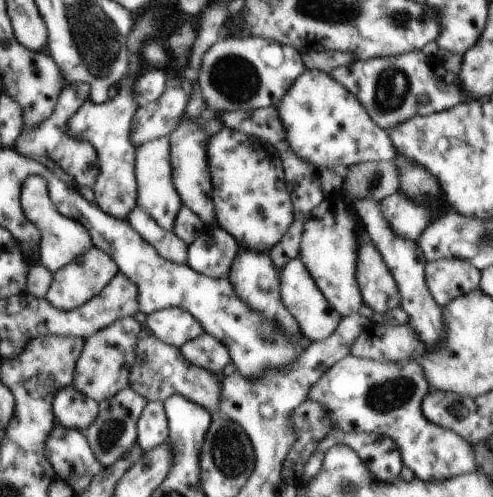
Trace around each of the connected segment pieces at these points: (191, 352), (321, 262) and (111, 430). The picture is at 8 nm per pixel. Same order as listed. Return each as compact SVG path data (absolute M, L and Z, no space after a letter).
M206 333L188 341L179 349L194 366L204 367L215 375L216 372L222 372L230 362L227 345Z
M326 197L309 215L304 223L300 243L299 259L304 263L312 278L316 281L330 306L342 317L358 312L363 304L363 296L356 278L356 265L359 251L357 222L351 217L349 208L342 197Z
M130 387L119 390L114 397L99 402L99 416L84 431L84 434L87 435L91 450L96 454L103 468L112 466L137 444L137 422L148 403L149 401Z

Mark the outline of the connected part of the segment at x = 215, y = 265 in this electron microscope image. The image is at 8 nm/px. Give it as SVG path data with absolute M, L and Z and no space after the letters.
M208 226L188 249L187 264L212 278L228 278L238 257L239 241L220 226Z

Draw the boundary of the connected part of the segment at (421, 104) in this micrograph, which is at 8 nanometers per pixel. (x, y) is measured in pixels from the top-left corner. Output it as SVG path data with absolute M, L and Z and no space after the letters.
M410 51L393 57L378 57L368 60L354 60L349 65L344 65L333 70L330 74L341 82L358 99L358 102L366 109L370 118L385 131L394 125L407 121L416 115L429 115L454 108L460 103L474 100L470 95L465 95L461 89L460 79L457 74L448 71L442 64L435 65L424 51Z

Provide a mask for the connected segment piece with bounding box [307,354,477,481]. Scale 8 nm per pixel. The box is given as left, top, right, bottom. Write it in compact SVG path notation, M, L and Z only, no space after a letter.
M350 354L331 366L318 382L312 385L307 400L316 401L323 406L331 420L332 431L374 433L392 438L398 445L404 466L408 466L417 479L446 481L447 478L476 471L472 445L453 430L434 424L424 416L421 402L429 390L424 371L416 361L382 362Z

